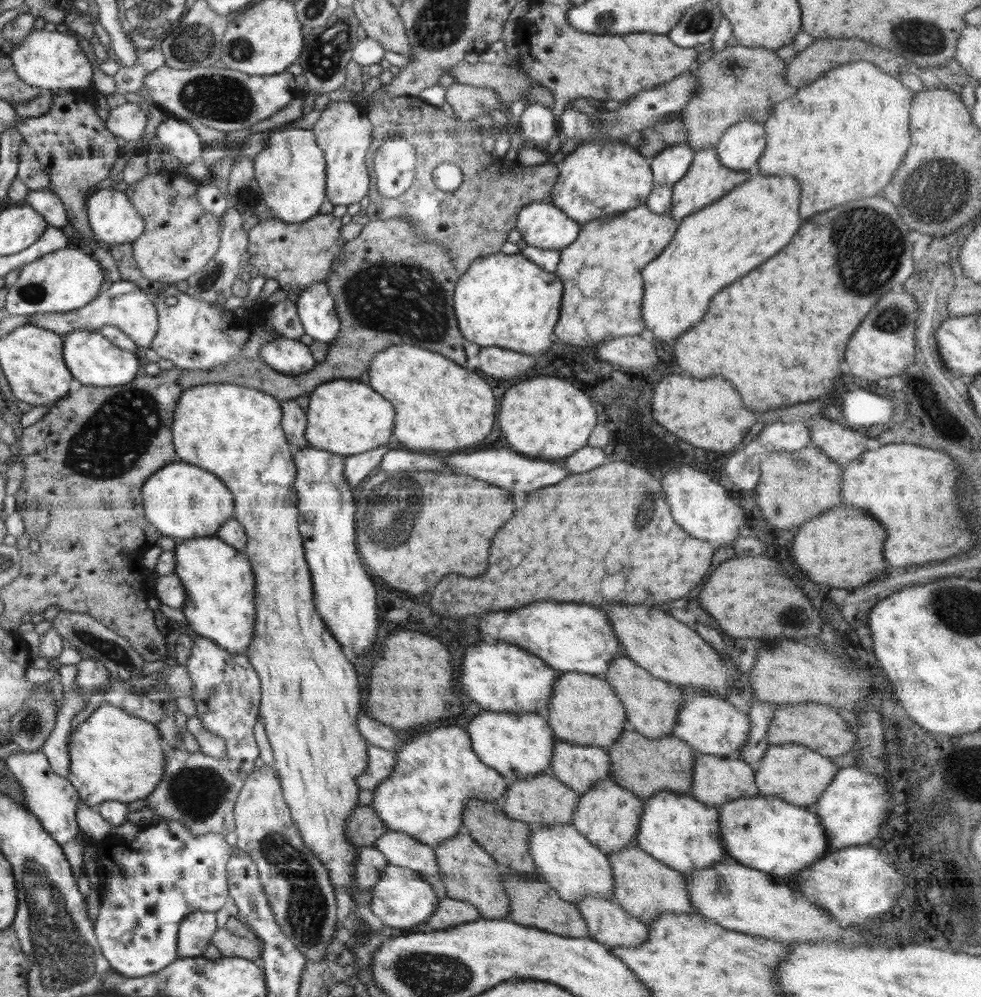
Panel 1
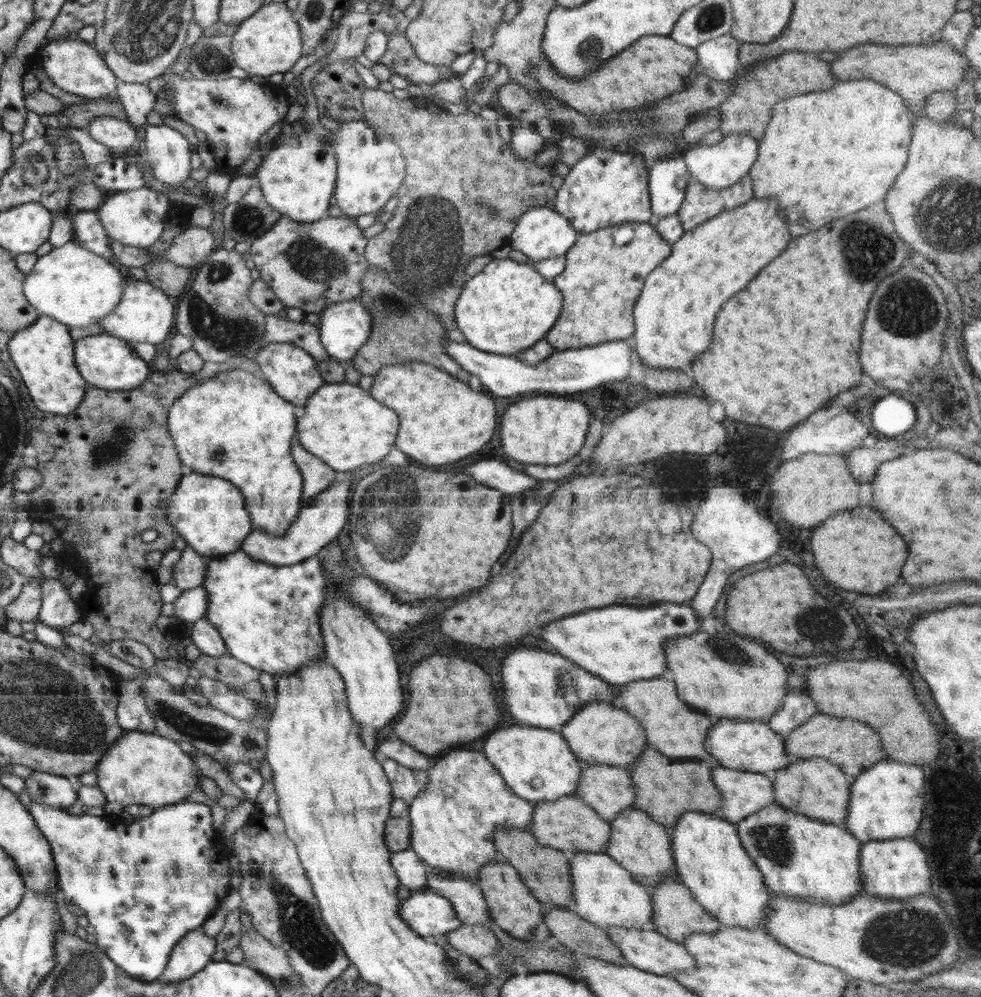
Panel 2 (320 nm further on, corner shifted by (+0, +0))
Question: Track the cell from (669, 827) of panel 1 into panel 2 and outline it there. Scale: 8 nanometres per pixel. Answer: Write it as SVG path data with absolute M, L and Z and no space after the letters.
M685 812L670 830L670 836L679 881L690 889L693 899L721 924L760 929L771 908L770 895L760 869L741 845L733 823L721 816Z

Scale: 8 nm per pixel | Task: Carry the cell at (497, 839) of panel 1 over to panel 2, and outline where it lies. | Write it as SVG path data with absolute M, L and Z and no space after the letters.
M511 826L495 828L492 840L502 860L510 863L518 872L522 882L544 906L557 905L571 908L574 905L573 882L569 857L563 851L538 844L530 830L518 830Z

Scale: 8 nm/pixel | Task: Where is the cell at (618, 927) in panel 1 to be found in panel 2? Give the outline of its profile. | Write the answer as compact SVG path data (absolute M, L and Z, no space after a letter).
M611 926L606 930L606 934L608 934L610 940L621 950L626 964L635 966L640 970L651 972L658 976L674 978L677 972L697 967L695 958L690 956L684 945L666 938L666 936L660 934L652 927L638 930L636 928Z

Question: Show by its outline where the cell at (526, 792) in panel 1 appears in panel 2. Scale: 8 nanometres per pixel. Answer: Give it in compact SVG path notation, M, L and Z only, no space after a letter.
M566 794L552 802L534 804L533 820L527 830L536 837L538 844L563 851L567 857L576 852L598 852L606 855L611 824L598 816L598 813L576 794Z

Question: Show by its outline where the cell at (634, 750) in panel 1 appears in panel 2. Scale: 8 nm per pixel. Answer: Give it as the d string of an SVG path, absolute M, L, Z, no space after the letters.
M646 748L632 766L630 776L635 786L633 806L669 831L676 826L685 812L711 815L715 809L720 809L723 803L718 789L714 786L712 766L704 761L674 760L652 748Z

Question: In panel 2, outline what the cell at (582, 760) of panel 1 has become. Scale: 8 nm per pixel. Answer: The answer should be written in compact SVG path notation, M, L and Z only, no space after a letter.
M582 765L576 796L610 823L619 812L634 807L635 786L630 771L624 768Z

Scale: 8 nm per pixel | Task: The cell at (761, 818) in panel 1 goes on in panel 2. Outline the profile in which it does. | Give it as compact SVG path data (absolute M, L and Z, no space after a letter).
M774 803L742 819L736 831L744 850L760 869L765 885L776 894L797 896L814 904L844 904L862 894L859 875L862 843L843 826L804 816Z

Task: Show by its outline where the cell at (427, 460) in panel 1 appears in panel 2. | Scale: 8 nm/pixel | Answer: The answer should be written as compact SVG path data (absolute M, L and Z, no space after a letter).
M480 460L462 472L472 476L480 484L486 484L490 488L496 488L511 496L512 494L524 494L527 490L538 488L541 485L537 479L530 478L522 472L514 472L510 466L498 460Z

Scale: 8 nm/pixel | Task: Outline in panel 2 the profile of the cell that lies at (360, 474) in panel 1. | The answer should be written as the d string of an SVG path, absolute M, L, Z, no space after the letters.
M350 482L331 484L326 490L319 492L309 505L299 510L299 515L286 530L286 536L274 536L264 530L256 529L244 539L240 551L253 560L273 565L274 567L292 566L305 562L332 543L342 531L348 520L348 496L350 496Z

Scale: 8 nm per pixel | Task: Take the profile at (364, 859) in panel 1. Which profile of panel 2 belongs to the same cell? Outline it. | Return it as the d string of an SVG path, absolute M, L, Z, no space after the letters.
M408 848L391 853L390 862L400 884L404 884L411 891L427 888L426 864L414 850Z

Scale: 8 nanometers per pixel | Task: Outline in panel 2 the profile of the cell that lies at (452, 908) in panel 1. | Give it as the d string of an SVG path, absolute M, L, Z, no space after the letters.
M463 924L452 932L449 932L447 939L459 953L470 956L475 961L484 956L495 954L499 941L495 934L481 924Z

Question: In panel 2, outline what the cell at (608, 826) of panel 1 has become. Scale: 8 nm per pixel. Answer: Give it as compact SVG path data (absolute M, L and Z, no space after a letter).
M635 807L627 808L619 812L610 824L611 835L607 844L607 854L622 868L635 875L645 887L654 888L661 882L663 874L667 874L673 869L676 870L670 831L645 812Z

